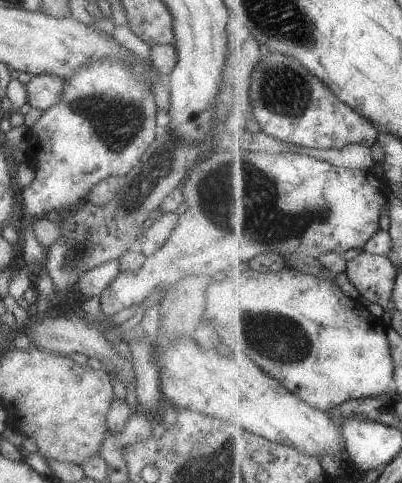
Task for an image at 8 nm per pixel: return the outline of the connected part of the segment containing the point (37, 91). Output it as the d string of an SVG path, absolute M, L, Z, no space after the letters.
M50 74L31 75L24 88L29 106L46 110L58 102L58 96L62 92L62 79Z

